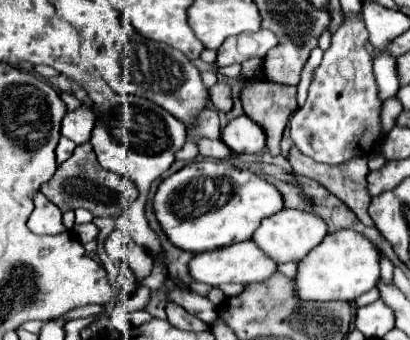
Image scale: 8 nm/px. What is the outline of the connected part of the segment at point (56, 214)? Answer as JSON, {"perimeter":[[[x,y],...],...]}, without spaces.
{"perimeter":[[[42,193],[36,195],[34,199],[36,209],[32,211],[28,219],[28,229],[36,235],[60,235],[68,233],[68,229],[62,223],[62,211],[50,203]]]}

